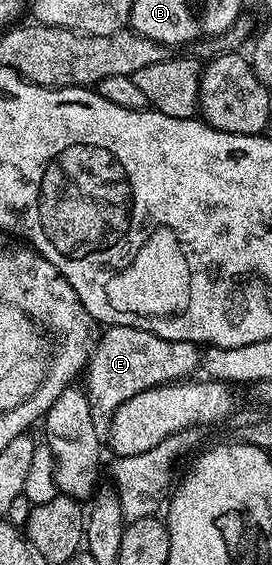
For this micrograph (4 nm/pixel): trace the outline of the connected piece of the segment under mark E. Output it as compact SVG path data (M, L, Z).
M108 325L102 330L103 334L98 334L91 350L91 360L87 363L85 378L85 392L91 401L91 414L95 420L95 427L100 431L107 431L111 428L111 420L121 407L129 399L136 397L141 391L154 389L156 385L164 383L175 383L180 379L187 379L192 376L191 372L199 369L200 346L191 341L166 341L149 331L141 331L137 327L128 325Z

